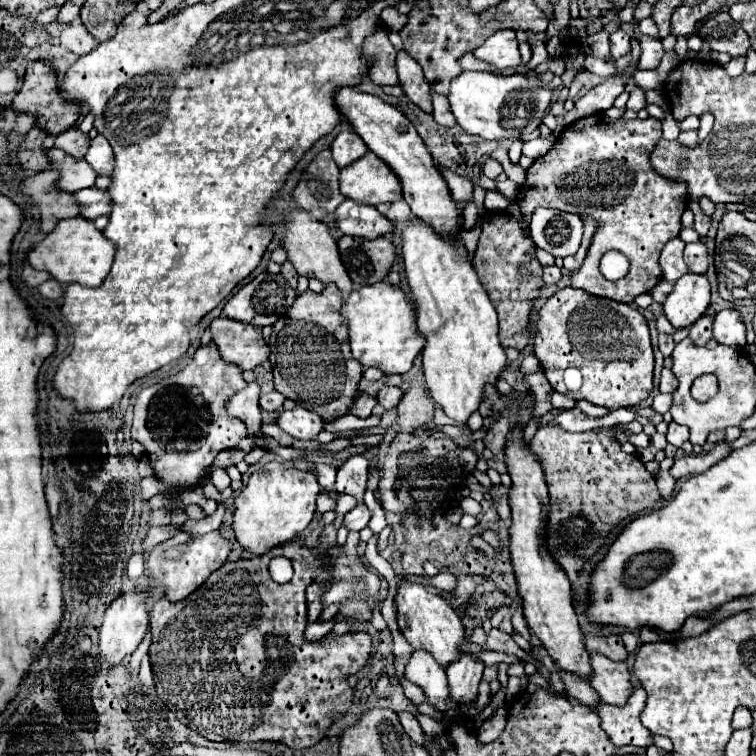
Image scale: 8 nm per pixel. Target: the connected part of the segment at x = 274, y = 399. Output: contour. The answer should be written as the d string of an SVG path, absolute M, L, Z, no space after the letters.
M270 391L268 395L262 395L262 397L260 397L260 407L262 407L264 411L280 411L284 401L286 401L286 399L284 399L278 391Z

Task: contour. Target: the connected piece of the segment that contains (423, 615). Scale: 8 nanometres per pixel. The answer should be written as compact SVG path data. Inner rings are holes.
M400 583L398 595L396 595L396 605L398 605L398 627L406 641L414 649L424 649L432 653L432 657L446 669L452 661L458 661L462 657L460 647L466 643L464 635L464 625L456 611L446 603L442 595L430 593L426 587L418 583Z

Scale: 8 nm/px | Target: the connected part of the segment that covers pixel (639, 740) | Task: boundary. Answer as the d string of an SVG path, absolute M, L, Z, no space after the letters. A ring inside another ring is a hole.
M634 687L634 693L626 701L624 707L614 705L600 705L596 713L602 719L602 727L608 733L610 741L616 747L624 745L636 745L636 747L648 747L652 745L652 733L640 723L640 713L646 703L646 693L642 687Z

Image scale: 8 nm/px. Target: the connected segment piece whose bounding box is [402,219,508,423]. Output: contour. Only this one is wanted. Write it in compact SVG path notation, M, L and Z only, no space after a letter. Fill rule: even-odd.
M414 219L402 235L404 247L402 257L406 265L408 285L418 309L418 327L426 337L426 347L422 351L424 359L424 377L428 395L444 409L444 413L456 423L466 423L468 417L478 411L484 399L484 387L496 385L500 373L508 367L508 359L504 347L498 337L498 313L488 299L486 289L482 287L472 263L468 261L468 251L462 241L444 239L434 233L432 227Z

